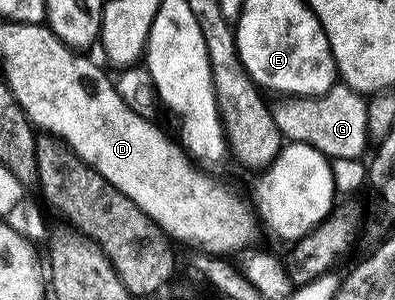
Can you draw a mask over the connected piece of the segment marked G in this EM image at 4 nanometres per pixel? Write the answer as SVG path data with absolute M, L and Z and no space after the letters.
M336 84L328 92L319 96L290 98L273 107L275 124L287 143L299 142L316 148L327 158L363 157L366 145L372 142L368 130L366 98L357 94L351 86Z

